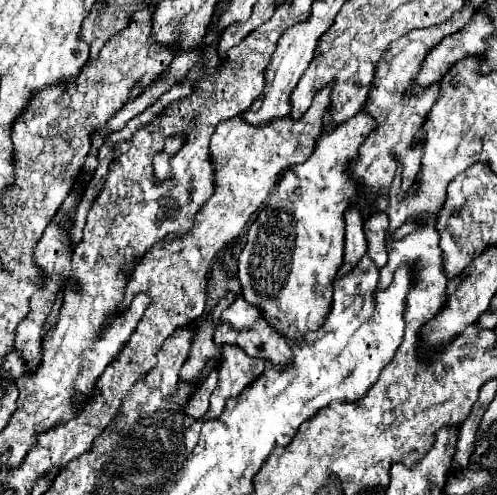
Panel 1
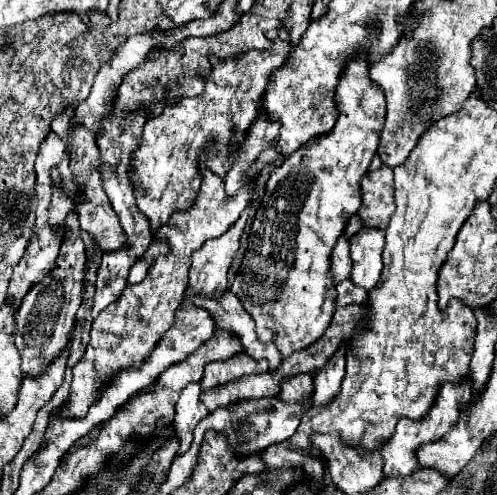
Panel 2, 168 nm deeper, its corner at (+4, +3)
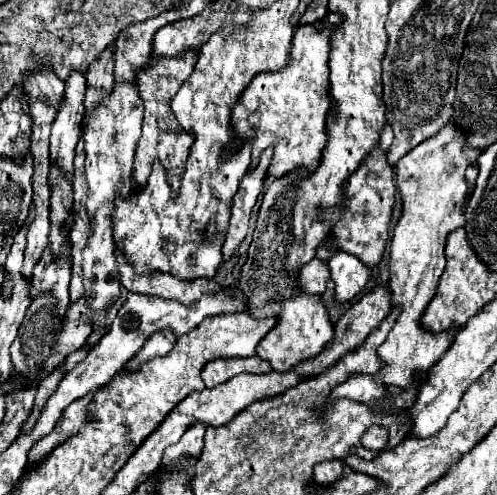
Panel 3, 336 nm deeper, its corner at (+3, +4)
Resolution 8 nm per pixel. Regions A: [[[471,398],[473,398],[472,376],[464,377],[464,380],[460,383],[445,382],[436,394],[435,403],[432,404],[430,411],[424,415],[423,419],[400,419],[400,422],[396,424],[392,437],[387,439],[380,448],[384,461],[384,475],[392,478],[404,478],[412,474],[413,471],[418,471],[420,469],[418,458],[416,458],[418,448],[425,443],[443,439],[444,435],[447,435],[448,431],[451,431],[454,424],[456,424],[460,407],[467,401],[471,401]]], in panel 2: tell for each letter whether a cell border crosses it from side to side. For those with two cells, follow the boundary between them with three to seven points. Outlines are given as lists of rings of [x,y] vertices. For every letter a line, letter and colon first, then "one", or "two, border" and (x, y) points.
A: one

